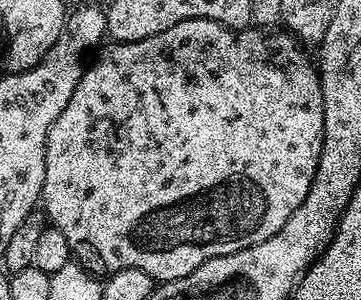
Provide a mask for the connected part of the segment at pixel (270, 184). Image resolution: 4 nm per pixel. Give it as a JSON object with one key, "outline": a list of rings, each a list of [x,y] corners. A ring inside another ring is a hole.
{"outline":[[[208,18],[181,20],[177,24],[173,24],[173,28],[165,28],[165,32],[157,32],[157,36],[149,36],[145,40],[111,42],[108,45],[108,50],[92,66],[90,63],[84,69],[77,88],[73,88],[73,96],[69,96],[69,104],[65,104],[61,116],[57,116],[57,120],[53,120],[45,144],[45,184],[41,195],[41,210],[46,221],[57,227],[65,236],[65,240],[69,240],[69,248],[74,261],[78,262],[84,270],[90,270],[96,276],[106,276],[125,268],[141,268],[141,272],[149,272],[149,276],[154,278],[156,283],[162,284],[177,280],[181,276],[189,276],[189,272],[201,268],[201,264],[205,264],[217,256],[225,256],[229,252],[237,252],[241,248],[261,244],[261,240],[269,240],[269,236],[281,232],[281,228],[287,223],[289,216],[293,216],[293,212],[297,212],[301,200],[305,200],[305,196],[309,192],[309,184],[313,184],[313,176],[317,172],[321,144],[323,143],[323,84],[319,80],[319,71],[313,65],[312,59],[310,62],[306,52],[299,50],[299,42],[300,39],[295,34],[283,28],[275,28],[270,32],[263,28],[231,30],[229,27]]]}

